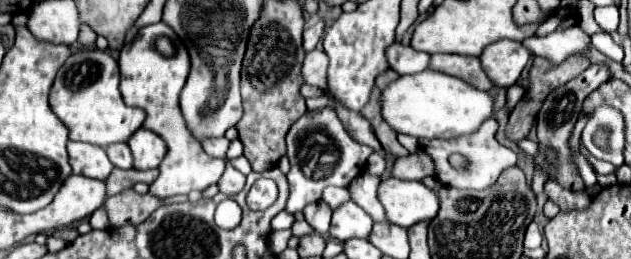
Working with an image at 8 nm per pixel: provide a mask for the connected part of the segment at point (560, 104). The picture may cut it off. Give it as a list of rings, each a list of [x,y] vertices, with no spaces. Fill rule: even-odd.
[[[591,65],[589,69],[585,69],[585,73],[581,73],[579,77],[575,77],[567,85],[561,85],[561,87],[553,89],[547,95],[547,99],[543,101],[543,105],[541,105],[539,113],[537,113],[537,119],[535,119],[539,151],[533,157],[533,165],[543,169],[549,175],[549,181],[557,181],[563,189],[569,189],[569,191],[583,191],[585,189],[583,179],[581,179],[581,175],[577,171],[577,165],[573,163],[573,157],[571,157],[569,139],[571,139],[575,121],[581,115],[583,101],[593,91],[593,77],[597,77],[597,87],[599,87],[601,83],[605,83],[609,79],[609,69],[605,65]]]

